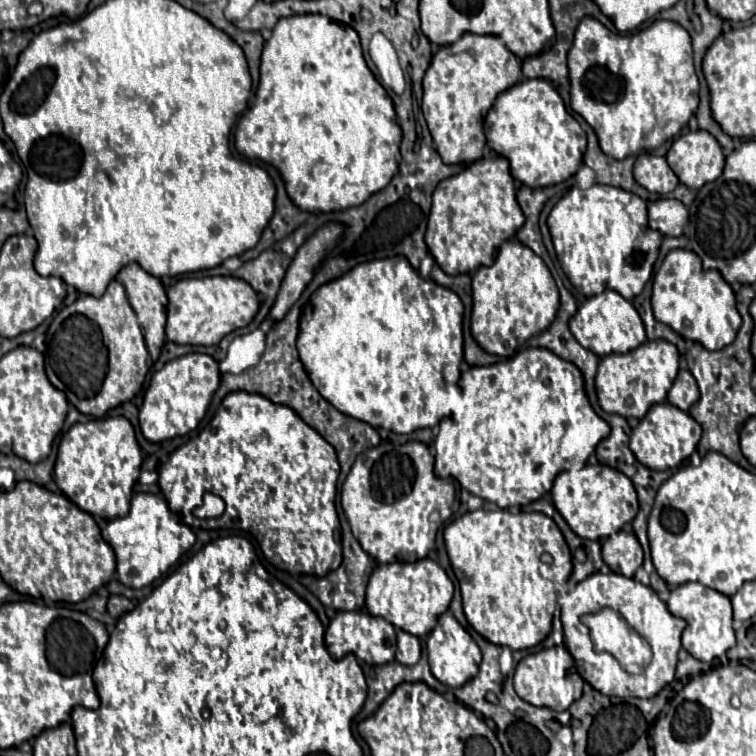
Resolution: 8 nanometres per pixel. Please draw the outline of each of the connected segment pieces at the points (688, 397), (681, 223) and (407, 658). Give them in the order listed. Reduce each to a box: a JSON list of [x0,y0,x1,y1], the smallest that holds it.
[[668,370,700,412],[648,198,688,236],[396,630,422,666]]

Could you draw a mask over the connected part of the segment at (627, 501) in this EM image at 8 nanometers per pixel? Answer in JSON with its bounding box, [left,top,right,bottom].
[552,464,638,540]

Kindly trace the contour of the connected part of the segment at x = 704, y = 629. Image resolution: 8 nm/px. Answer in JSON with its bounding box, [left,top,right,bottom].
[666,582,736,662]

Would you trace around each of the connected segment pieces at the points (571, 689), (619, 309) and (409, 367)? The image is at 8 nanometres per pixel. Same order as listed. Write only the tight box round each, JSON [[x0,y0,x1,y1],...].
[[514,646,584,712],[570,290,646,356],[296,256,466,435]]

